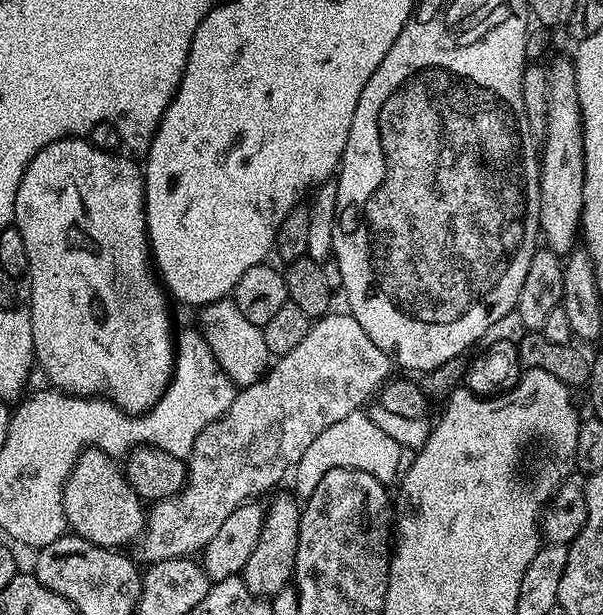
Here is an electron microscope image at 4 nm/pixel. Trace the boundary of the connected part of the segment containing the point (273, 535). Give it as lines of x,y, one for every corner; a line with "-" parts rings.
293,494
277,495
273,496
275,499
266,507
260,539
256,541
256,549
252,549
252,557
248,557
248,565
240,576
248,585
250,592
259,597
273,597
276,593
280,593
280,589
284,589
294,577
296,545
300,541
302,507

